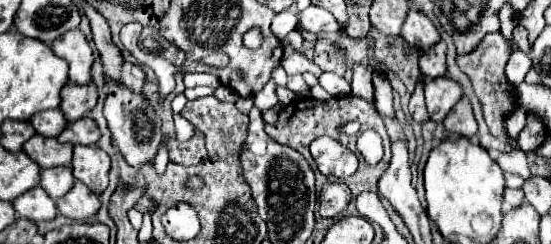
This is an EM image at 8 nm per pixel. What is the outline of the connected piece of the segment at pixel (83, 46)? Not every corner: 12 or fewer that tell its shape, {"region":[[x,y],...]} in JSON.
{"region":[[78,28],[54,40],[70,82],[88,84],[94,54]]}

